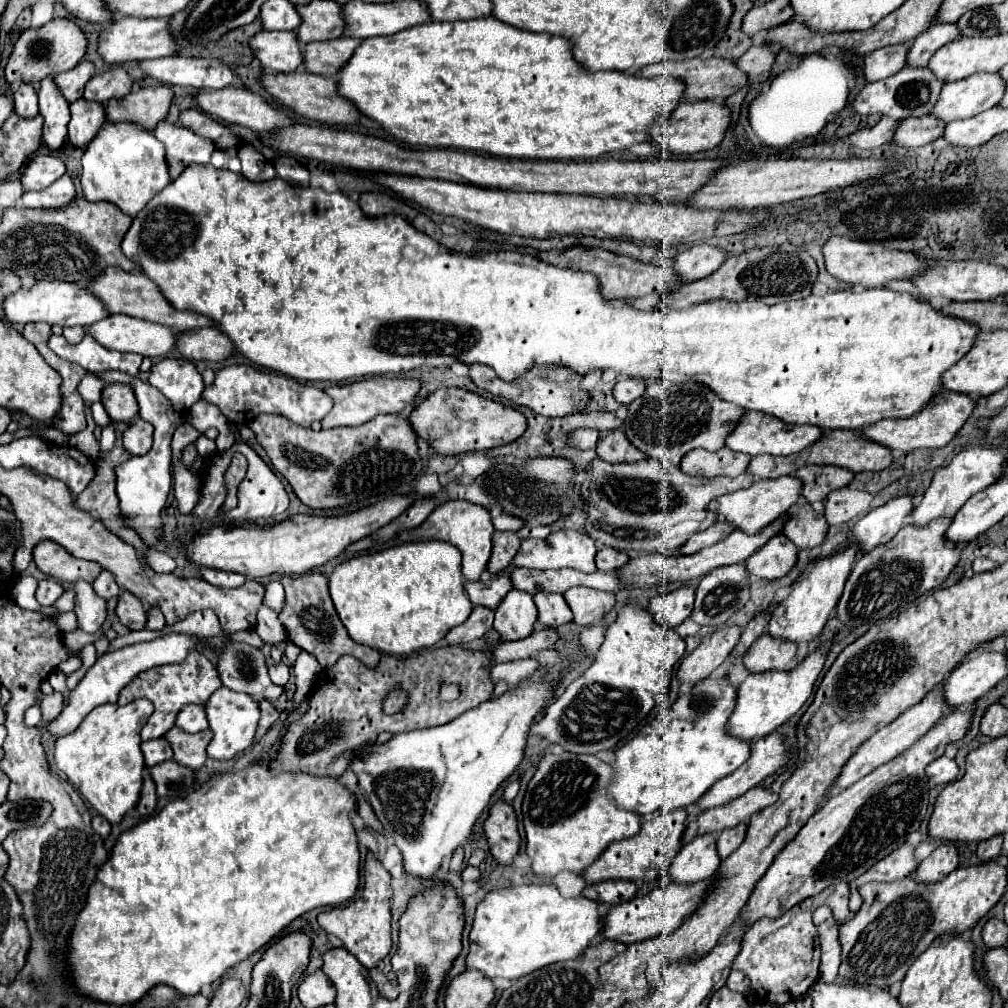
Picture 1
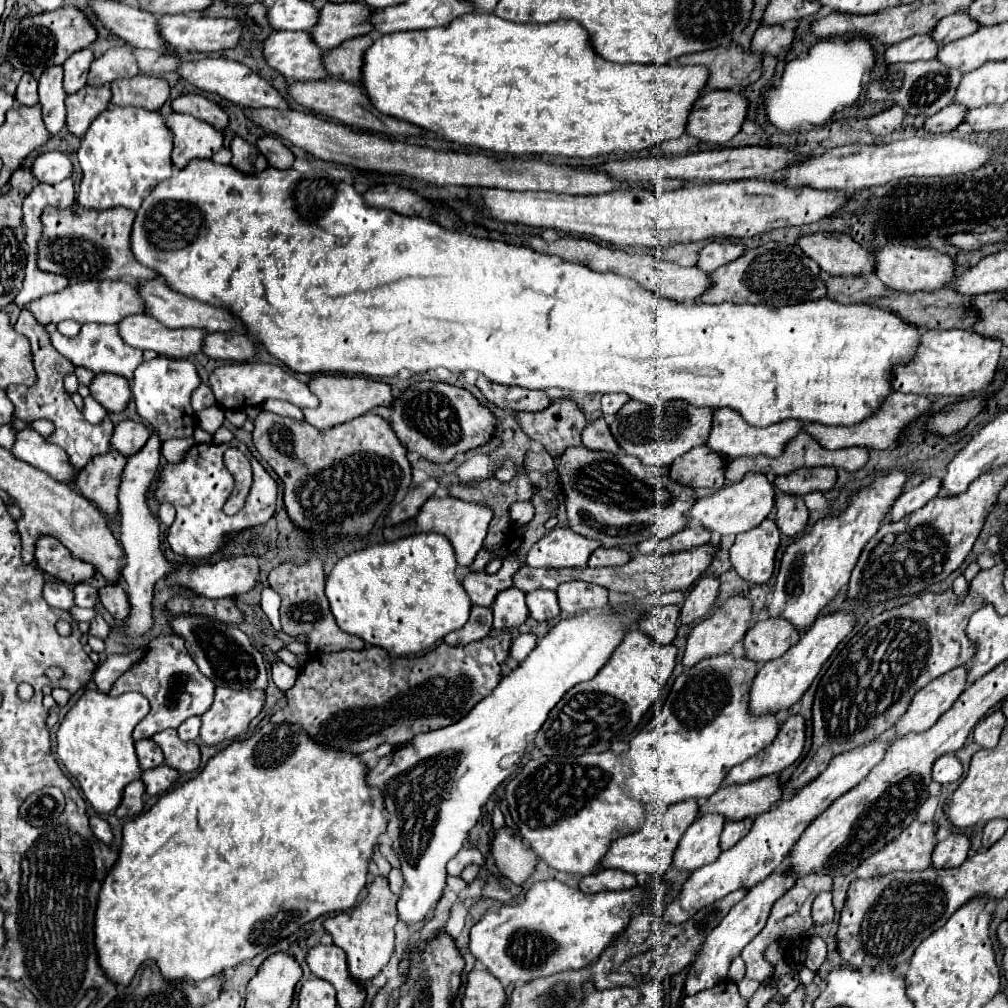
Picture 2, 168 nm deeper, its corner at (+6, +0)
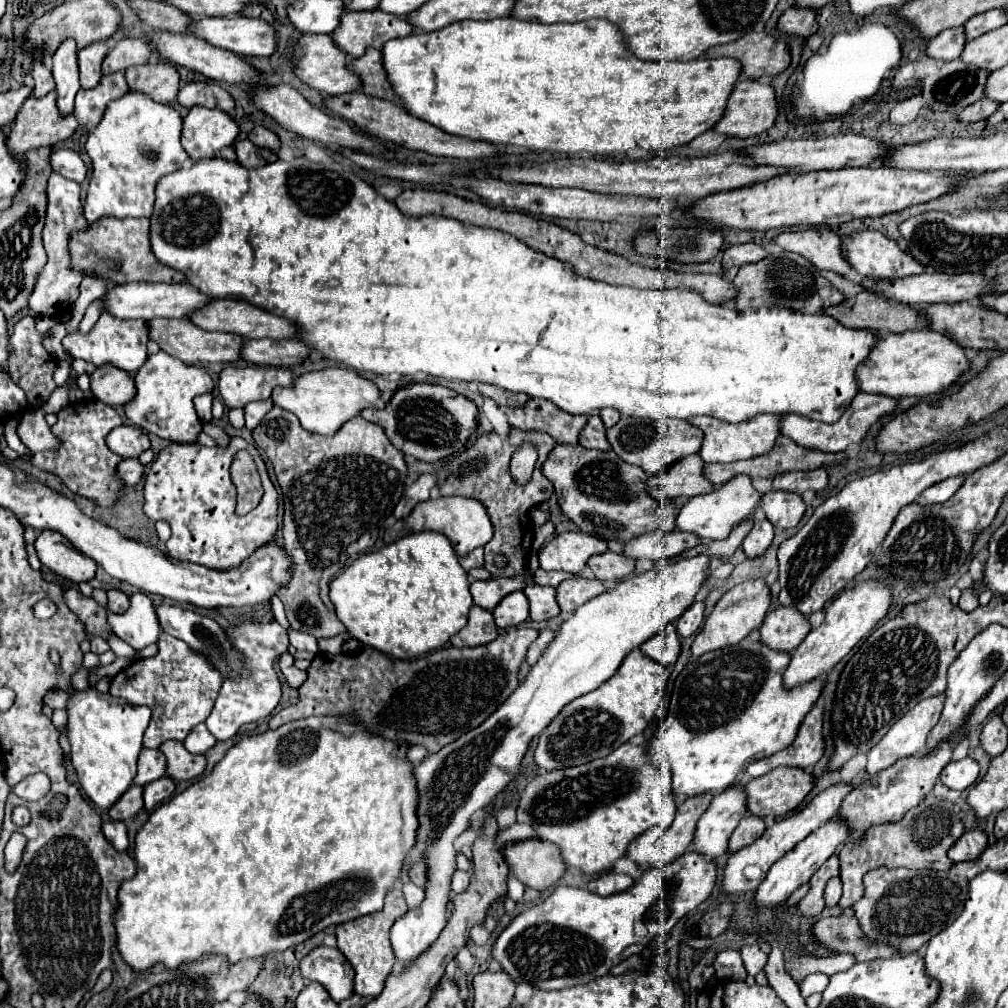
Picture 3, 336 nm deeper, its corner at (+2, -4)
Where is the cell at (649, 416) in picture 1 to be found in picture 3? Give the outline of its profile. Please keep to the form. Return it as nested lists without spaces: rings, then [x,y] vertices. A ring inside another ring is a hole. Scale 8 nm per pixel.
[[[621,417],[617,425],[609,429],[609,443],[611,449],[627,463],[641,467],[649,475],[655,475],[659,471],[669,469],[675,461],[697,453],[699,445],[703,443],[703,431],[689,421],[679,421],[679,419],[661,419],[661,421],[651,421],[651,419],[639,419],[639,417]]]

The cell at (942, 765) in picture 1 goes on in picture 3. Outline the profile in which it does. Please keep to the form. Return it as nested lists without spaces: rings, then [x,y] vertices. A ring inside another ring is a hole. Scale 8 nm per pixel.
[[[965,757],[961,761],[951,761],[941,771],[941,783],[957,791],[965,791],[967,787],[971,787],[977,781],[977,777],[979,777],[979,765],[971,757]]]

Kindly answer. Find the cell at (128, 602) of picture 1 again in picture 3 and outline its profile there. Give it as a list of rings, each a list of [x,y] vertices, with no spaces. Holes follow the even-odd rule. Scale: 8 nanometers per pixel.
[[[109,589],[107,599],[109,599],[107,607],[111,613],[125,613],[129,609],[129,597],[119,589]]]

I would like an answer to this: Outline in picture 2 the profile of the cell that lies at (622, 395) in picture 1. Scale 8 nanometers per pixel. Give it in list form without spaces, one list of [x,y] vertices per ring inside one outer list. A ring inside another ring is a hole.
[[[623,393],[607,395],[607,397],[601,399],[601,403],[603,403],[603,409],[601,411],[603,411],[603,415],[615,415],[627,401],[629,401],[629,397],[623,395]]]

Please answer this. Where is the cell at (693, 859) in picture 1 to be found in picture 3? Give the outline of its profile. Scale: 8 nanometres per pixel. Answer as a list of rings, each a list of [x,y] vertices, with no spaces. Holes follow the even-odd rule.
[[[731,787],[719,793],[709,809],[697,821],[693,835],[693,849],[709,859],[717,859],[727,851],[727,841],[747,813],[745,793],[741,787]]]

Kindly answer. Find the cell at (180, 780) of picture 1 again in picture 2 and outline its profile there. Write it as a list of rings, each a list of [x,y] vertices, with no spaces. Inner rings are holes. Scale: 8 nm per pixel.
[[[161,765],[159,769],[149,769],[143,771],[143,783],[145,783],[145,793],[147,795],[161,795],[165,793],[175,781],[177,781],[179,773],[167,765]]]

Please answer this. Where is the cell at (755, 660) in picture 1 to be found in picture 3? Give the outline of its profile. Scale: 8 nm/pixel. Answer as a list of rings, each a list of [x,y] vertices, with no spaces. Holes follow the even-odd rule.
[[[779,607],[767,613],[761,625],[761,643],[773,651],[791,653],[809,631],[809,621],[797,609]]]

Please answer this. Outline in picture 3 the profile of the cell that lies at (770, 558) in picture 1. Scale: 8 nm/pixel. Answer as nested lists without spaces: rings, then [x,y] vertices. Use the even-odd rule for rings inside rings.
[[[757,519],[753,529],[743,541],[743,551],[749,559],[761,557],[769,549],[771,541],[773,541],[773,525],[767,519]]]

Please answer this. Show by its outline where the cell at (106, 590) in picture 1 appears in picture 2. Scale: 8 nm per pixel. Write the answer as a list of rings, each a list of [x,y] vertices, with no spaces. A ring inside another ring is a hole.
[[[97,613],[97,617],[91,621],[91,627],[89,627],[89,633],[87,635],[93,635],[93,637],[99,637],[99,639],[107,639],[111,627],[103,621],[103,617]]]

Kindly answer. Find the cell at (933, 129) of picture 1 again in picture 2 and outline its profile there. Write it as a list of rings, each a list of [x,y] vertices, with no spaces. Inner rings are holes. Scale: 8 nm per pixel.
[[[951,103],[949,107],[945,107],[939,113],[935,113],[935,117],[929,117],[925,121],[925,129],[929,133],[937,133],[937,135],[951,133],[953,129],[957,129],[965,121],[965,115],[967,115],[967,107]]]

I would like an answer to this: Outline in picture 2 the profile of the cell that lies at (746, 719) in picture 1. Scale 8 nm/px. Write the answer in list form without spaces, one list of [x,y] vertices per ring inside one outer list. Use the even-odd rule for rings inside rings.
[[[839,609],[835,613],[827,613],[827,615],[819,615],[813,621],[813,625],[809,627],[809,631],[799,639],[797,645],[793,645],[783,657],[767,661],[759,669],[759,673],[753,681],[753,687],[751,687],[751,711],[755,715],[783,713],[793,703],[797,703],[803,697],[803,693],[809,689],[809,685],[813,683],[817,673],[821,671],[823,663],[831,657],[835,647],[851,633],[855,623],[857,623],[855,613],[845,611],[845,609]]]

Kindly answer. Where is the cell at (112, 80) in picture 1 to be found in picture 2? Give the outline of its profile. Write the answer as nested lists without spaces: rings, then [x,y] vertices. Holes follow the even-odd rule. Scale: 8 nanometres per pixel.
[[[121,45],[121,47],[111,47],[107,53],[103,53],[99,59],[91,63],[87,83],[103,85],[119,77],[133,77],[137,73],[139,69],[137,69],[137,59],[133,55],[133,49]]]

